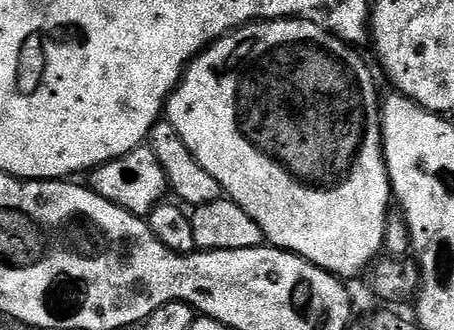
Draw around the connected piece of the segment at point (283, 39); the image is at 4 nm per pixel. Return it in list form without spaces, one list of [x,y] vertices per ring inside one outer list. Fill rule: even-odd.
[[[278,18],[276,22],[251,22],[224,34],[217,42],[211,42],[181,75],[181,83],[167,99],[167,121],[183,136],[183,144],[191,148],[191,156],[203,164],[203,168],[215,180],[219,180],[227,197],[239,204],[247,216],[261,229],[261,237],[268,245],[295,253],[313,265],[334,274],[341,280],[364,275],[371,263],[382,253],[385,244],[385,221],[391,207],[389,173],[385,167],[385,148],[381,145],[381,108],[377,86],[369,66],[356,54],[354,47],[342,42],[324,25],[316,26],[313,20],[299,18]]]

